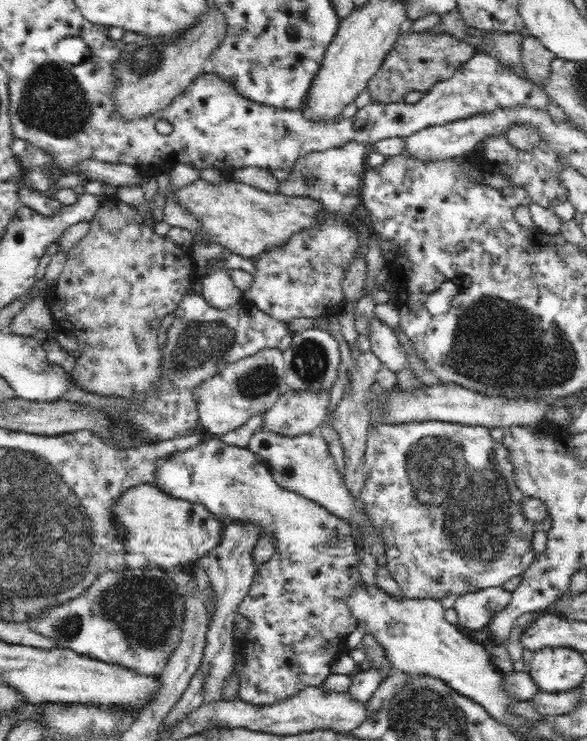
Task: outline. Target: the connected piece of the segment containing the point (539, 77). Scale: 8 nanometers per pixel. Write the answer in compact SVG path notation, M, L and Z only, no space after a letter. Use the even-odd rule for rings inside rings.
M534 36L523 38L520 42L520 65L526 78L542 86L552 74L552 63L556 54L548 50Z

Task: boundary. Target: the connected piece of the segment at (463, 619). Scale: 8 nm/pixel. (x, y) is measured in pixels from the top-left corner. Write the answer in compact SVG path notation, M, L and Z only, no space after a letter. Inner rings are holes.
M491 587L461 595L454 600L454 610L459 624L472 630L486 629L492 614L503 610L512 593L503 587Z

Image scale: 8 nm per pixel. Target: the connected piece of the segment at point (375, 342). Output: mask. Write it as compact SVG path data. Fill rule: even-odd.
M376 315L368 319L366 334L371 343L371 350L390 370L400 370L409 366L406 353L396 339L393 328Z

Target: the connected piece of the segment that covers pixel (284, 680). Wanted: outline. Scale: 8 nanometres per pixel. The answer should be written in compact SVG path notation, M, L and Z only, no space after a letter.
M212 438L211 440L201 440L198 444L192 444L190 448L173 452L166 456L160 456L154 460L154 476L157 486L165 493L182 500L189 500L193 503L205 504L205 507L215 514L224 523L230 523L234 520L251 520L252 522L259 522L263 526L263 532L273 532L277 538L277 549L274 556L269 560L267 565L259 566L253 577L251 588L248 595L237 605L237 615L239 619L246 619L248 621L248 628L244 630L243 637L246 640L246 656L244 660L244 668L241 671L241 685L240 696L246 702L254 704L255 706L270 705L280 702L287 697L294 696L300 690L306 687L322 687L328 675L331 673L332 661L340 653L347 651L346 641L347 636L354 630L357 630L356 619L351 616L346 607L346 604L341 600L351 589L362 582L359 576L359 571L356 562L356 543L352 537L352 531L348 527L345 519L337 517L326 509L322 509L320 505L306 496L302 496L297 492L289 491L285 488L280 488L276 485L272 474L268 467L264 465L264 461L260 457L255 457L255 454L250 452L246 447L232 446L220 439Z

